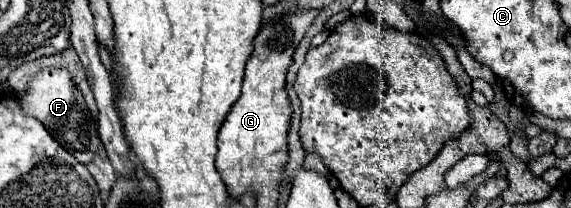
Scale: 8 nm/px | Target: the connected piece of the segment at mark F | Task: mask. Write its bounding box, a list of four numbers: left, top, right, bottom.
[22,68,102,166]

